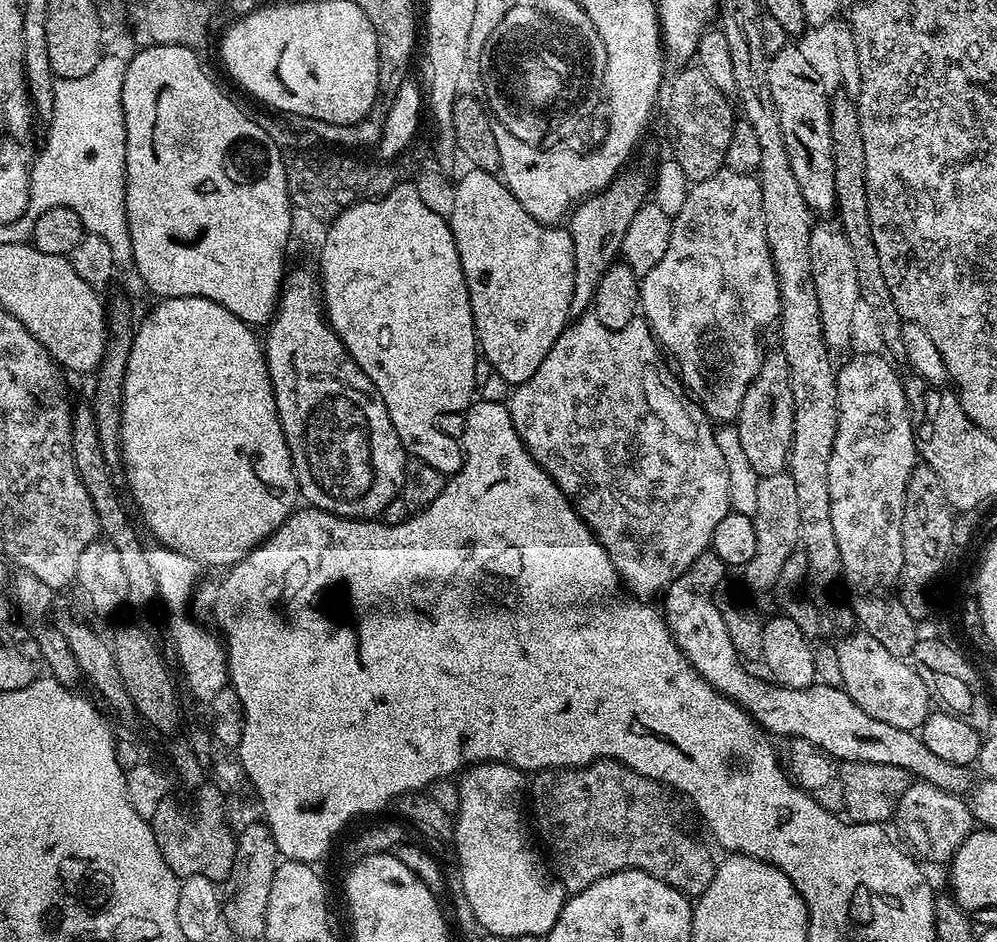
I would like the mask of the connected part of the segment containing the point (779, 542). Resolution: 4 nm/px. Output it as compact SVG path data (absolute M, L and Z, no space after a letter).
M787 471L760 477L757 510L752 521L758 534L758 550L754 550L754 558L744 565L742 575L750 591L771 593L782 574L782 566L786 566L786 558L797 551L800 542L798 493L794 491L794 478Z

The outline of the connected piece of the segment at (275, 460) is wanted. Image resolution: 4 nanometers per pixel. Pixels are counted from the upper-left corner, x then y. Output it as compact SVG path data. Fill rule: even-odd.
M197 296L164 298L157 304L160 305L141 324L139 321L132 337L130 358L126 362L126 378L122 394L122 426L120 427L126 488L132 491L132 496L136 499L136 504L140 507L149 530L160 539L157 541L163 547L178 550L194 558L201 566L209 564L210 567L216 568L215 570L227 570L232 565L242 562L246 554L250 554L259 544L264 543L267 536L279 530L298 504L292 455L286 446L286 438L272 389L272 379L268 373L268 360L264 357L261 341L256 341L256 336L252 333L255 331L243 320L230 314L226 306L218 306L218 302Z

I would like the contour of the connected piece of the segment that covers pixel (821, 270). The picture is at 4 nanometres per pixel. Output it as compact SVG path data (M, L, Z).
M813 223L810 234L810 270L820 303L824 341L828 343L829 349L844 348L852 338L852 322L861 299L858 270L854 266L854 250L850 250L850 242L845 238L839 223Z

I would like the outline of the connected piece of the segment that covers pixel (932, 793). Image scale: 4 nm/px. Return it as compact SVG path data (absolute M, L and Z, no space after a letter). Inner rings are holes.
M923 782L909 783L896 807L895 824L900 831L899 839L910 849L911 855L917 861L929 860L932 864L951 861L958 846L974 831L972 812L964 796L955 796Z

